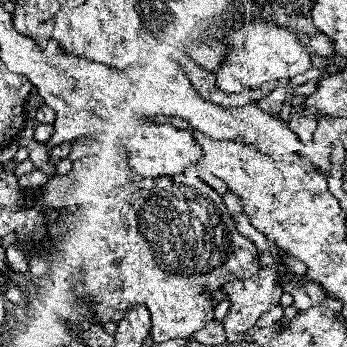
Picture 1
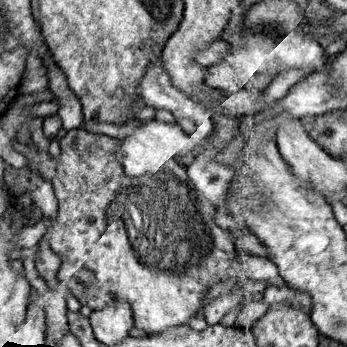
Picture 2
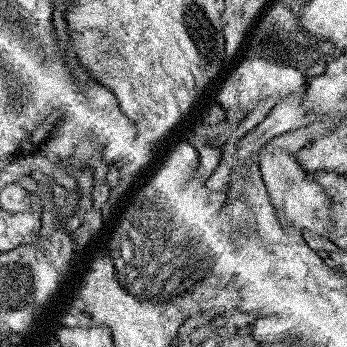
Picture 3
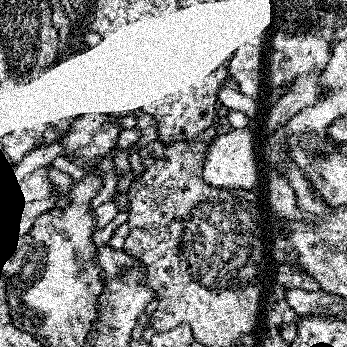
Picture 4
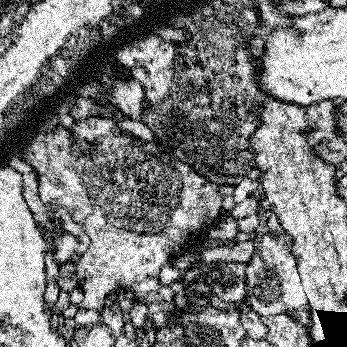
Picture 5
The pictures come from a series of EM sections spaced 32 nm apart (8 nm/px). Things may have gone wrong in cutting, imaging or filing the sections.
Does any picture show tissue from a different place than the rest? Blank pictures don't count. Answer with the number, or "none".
5

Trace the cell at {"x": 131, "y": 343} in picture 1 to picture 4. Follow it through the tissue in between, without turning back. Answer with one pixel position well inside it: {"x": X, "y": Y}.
{"x": 173, "y": 346}

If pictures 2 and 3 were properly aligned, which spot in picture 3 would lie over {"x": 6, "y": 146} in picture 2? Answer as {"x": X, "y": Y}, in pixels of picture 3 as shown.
{"x": 57, "y": 169}

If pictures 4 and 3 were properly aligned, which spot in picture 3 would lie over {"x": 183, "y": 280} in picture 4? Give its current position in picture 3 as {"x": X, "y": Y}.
{"x": 108, "y": 285}

